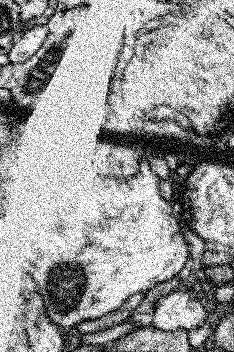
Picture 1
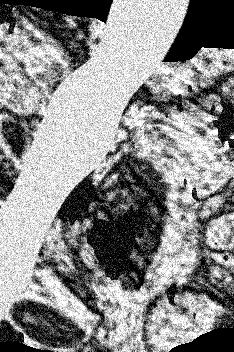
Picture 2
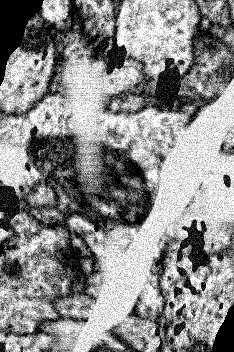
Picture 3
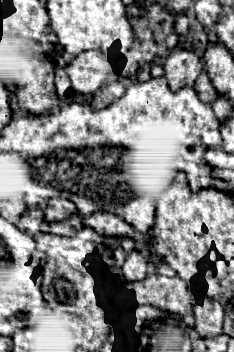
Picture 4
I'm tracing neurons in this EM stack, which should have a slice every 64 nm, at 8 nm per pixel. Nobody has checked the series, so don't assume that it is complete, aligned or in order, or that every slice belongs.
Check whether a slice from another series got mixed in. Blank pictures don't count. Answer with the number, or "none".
1

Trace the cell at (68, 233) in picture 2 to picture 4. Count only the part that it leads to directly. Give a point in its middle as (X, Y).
(74, 224)

